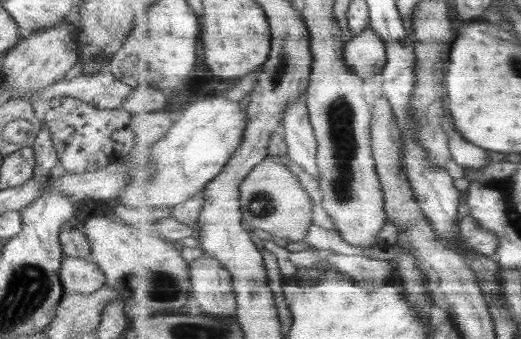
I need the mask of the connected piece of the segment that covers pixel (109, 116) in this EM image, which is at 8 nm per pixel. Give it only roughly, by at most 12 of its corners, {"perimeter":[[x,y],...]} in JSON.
{"perimeter":[[49,99],[43,123],[67,173],[137,144],[131,114]]}

